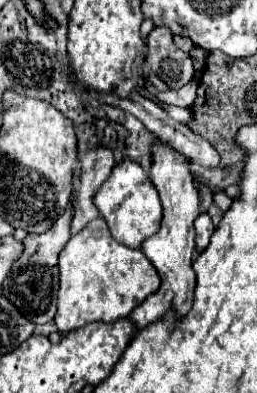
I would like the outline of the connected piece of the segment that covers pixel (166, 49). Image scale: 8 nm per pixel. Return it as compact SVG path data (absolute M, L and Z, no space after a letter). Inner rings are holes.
M154 27L148 35L146 65L170 87L180 89L192 81L192 59L174 45L168 27Z

